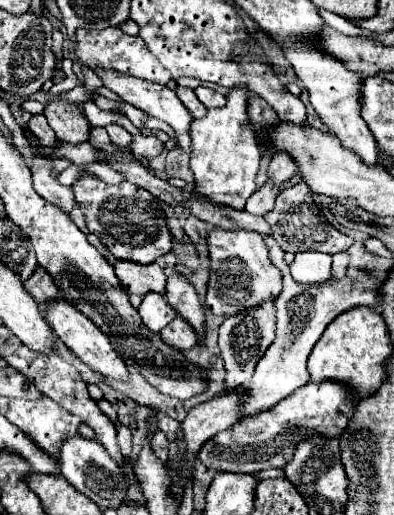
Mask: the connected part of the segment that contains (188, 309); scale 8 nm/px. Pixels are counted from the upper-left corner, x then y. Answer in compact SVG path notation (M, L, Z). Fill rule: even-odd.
M174 273L168 277L166 301L178 311L178 315L182 315L194 327L194 331L204 329L204 311L198 301L198 295L186 275Z

